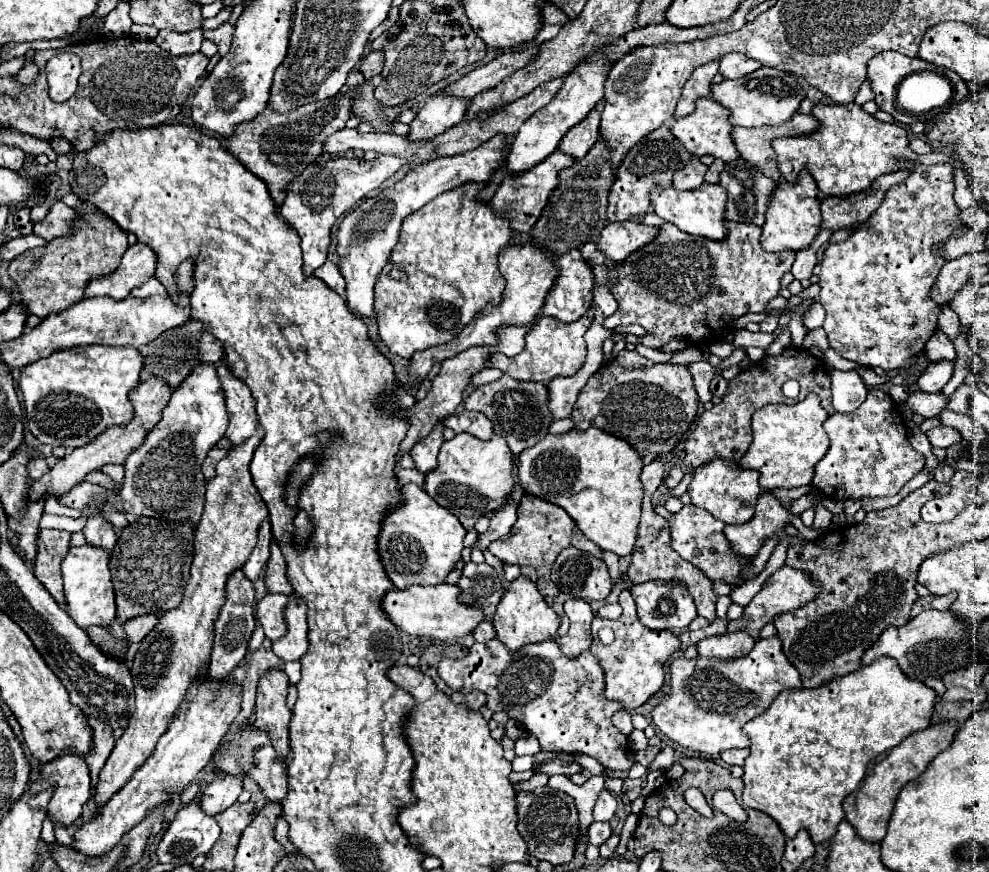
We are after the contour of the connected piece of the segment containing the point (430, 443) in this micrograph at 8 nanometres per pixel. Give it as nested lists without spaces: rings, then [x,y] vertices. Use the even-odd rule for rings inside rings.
[[[439,422],[429,436],[421,438],[413,448],[411,448],[411,458],[415,462],[415,468],[423,474],[431,472],[437,468],[437,452],[443,444],[443,424]]]

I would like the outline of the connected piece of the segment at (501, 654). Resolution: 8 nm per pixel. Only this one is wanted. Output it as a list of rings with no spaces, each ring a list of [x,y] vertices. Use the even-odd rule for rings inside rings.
[[[555,640],[525,644],[509,652],[503,642],[475,642],[461,660],[443,658],[439,662],[439,678],[463,694],[479,690],[487,696],[491,712],[507,712],[529,734],[539,740],[541,750],[589,754],[609,770],[629,770],[633,766],[629,742],[623,732],[611,724],[611,716],[623,708],[617,700],[603,696],[605,676],[595,654],[585,650],[579,658],[567,658]]]

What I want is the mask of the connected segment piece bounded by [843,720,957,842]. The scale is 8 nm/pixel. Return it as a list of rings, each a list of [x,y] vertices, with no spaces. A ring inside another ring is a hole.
[[[949,720],[949,722],[939,722],[939,724],[931,724],[927,726],[925,730],[919,730],[919,732],[911,732],[899,746],[895,746],[893,750],[877,756],[871,764],[869,764],[869,770],[861,782],[861,786],[851,792],[845,802],[843,802],[843,808],[845,808],[845,820],[851,822],[857,830],[857,834],[867,840],[867,842],[881,842],[885,838],[885,832],[887,832],[887,822],[889,822],[889,816],[893,812],[893,806],[897,802],[897,796],[901,792],[901,788],[921,776],[929,762],[939,754],[943,752],[945,748],[951,746],[953,742],[953,736],[957,732],[957,722],[955,720]]]

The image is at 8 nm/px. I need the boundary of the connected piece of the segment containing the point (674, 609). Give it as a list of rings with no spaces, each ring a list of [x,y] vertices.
[[[645,582],[631,588],[641,624],[653,630],[685,630],[697,616],[693,596],[683,582]]]

